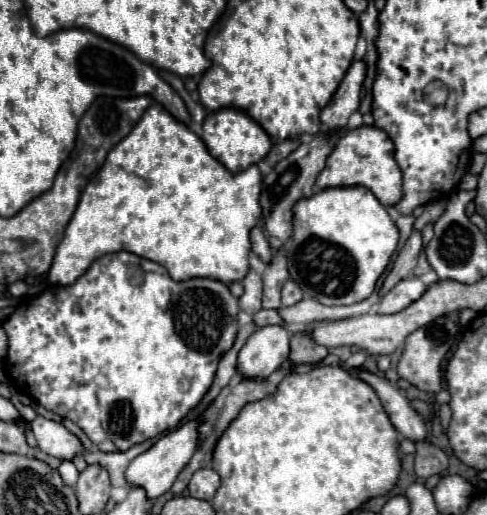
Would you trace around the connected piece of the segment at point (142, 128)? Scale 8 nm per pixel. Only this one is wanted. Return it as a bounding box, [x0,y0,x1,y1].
[48,104,262,286]

